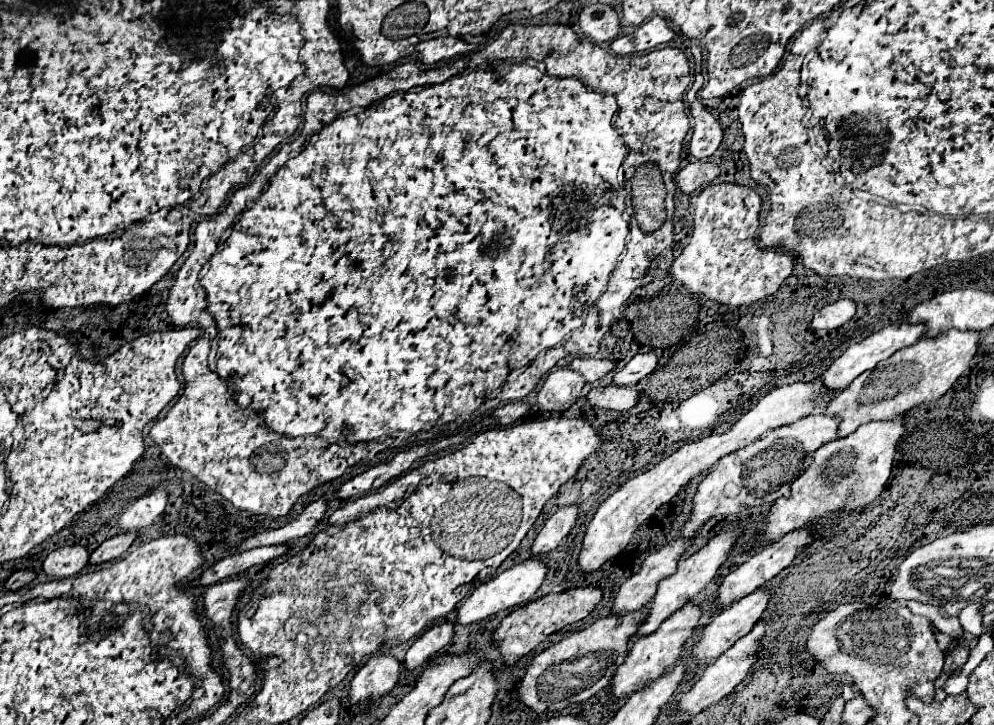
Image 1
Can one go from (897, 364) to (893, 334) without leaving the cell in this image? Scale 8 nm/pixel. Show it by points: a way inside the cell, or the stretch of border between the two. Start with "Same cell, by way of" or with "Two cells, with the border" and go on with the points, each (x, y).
Two cells, with the border (835, 392), (843, 391), (858, 375), (874, 369), (880, 361), (889, 359), (900, 349), (913, 345), (923, 338)

